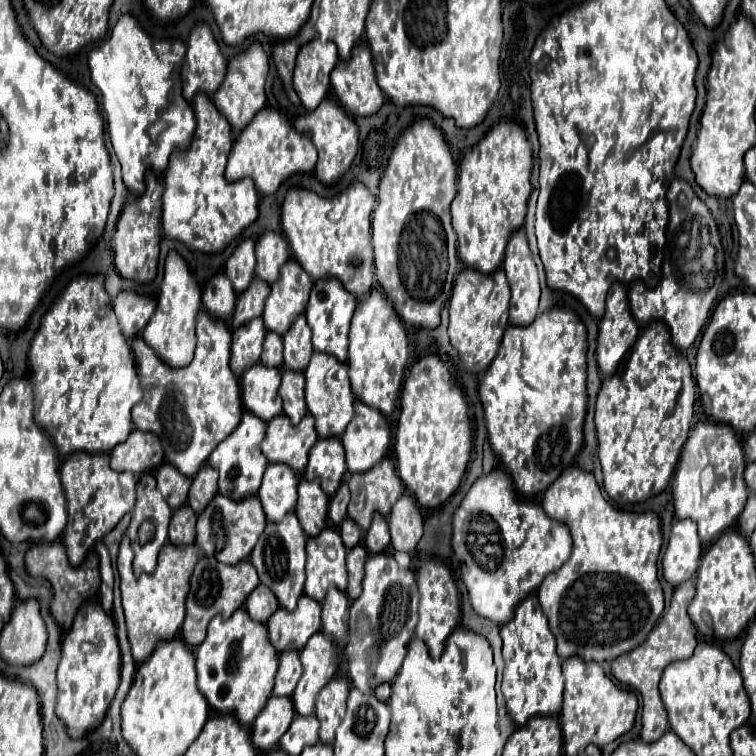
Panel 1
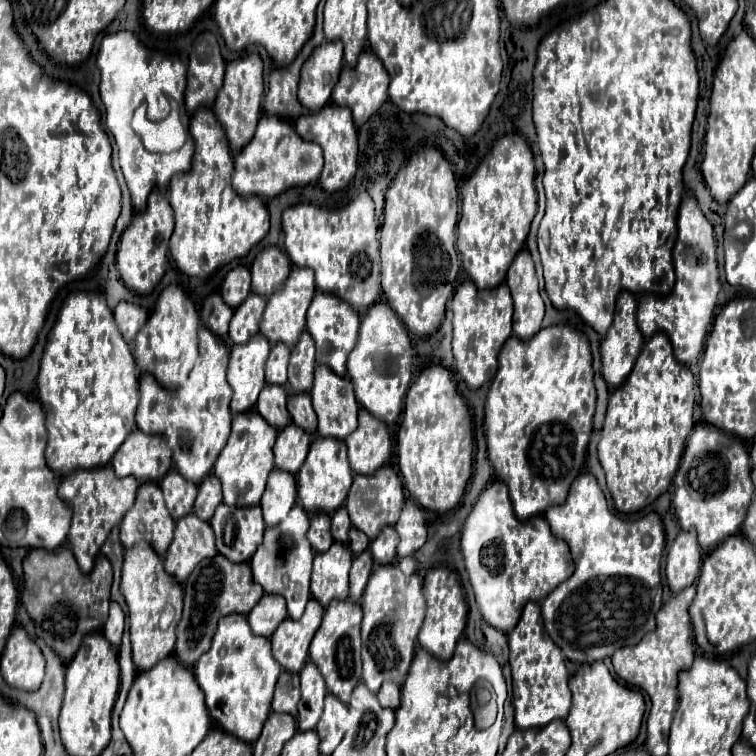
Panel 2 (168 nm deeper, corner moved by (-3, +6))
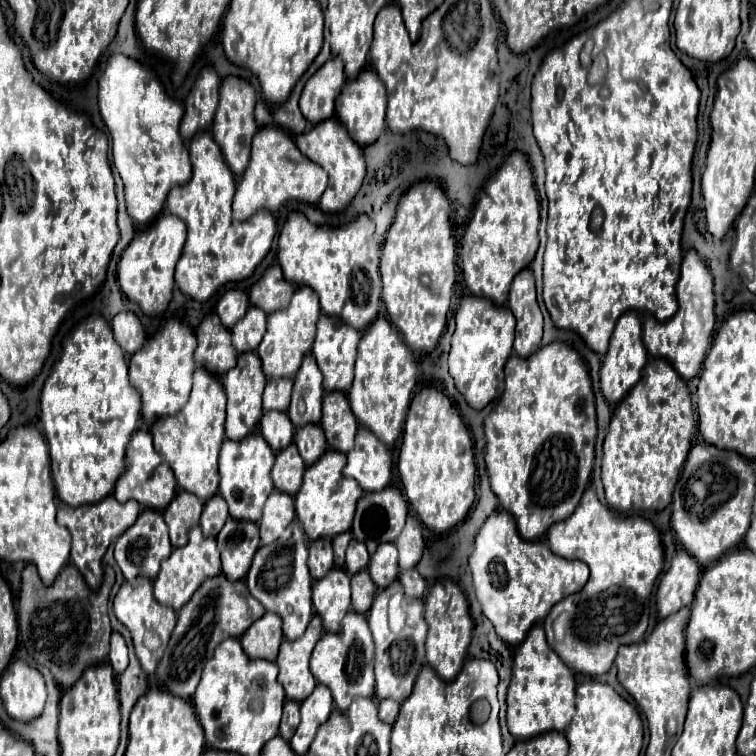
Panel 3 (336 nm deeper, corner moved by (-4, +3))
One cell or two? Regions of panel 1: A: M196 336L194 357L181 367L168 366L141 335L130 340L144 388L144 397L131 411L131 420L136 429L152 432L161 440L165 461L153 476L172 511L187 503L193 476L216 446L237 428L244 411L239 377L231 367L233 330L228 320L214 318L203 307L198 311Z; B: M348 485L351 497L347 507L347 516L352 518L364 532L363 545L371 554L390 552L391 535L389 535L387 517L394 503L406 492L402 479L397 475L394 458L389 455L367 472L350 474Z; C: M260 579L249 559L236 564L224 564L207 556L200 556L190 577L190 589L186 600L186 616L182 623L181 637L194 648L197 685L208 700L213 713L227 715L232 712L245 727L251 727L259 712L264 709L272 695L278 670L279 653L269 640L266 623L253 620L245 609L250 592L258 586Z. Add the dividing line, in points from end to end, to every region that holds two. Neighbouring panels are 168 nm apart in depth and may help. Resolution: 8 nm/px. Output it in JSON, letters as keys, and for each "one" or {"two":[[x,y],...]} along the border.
{"A":{"two":[[164,461],[167,461],[191,479]]},"B":{"two":[[386,517],[375,512],[364,532]]},"C":{"two":[[244,607],[216,614],[207,625],[203,640],[194,648]]}}

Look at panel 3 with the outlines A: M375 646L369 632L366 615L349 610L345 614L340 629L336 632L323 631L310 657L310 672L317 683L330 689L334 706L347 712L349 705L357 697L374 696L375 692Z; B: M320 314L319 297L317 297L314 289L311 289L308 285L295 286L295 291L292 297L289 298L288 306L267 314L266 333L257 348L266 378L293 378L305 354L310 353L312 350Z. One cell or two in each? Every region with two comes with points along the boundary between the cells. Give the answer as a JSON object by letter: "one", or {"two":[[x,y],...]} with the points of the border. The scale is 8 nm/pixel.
{"A":"one","B":"one"}

